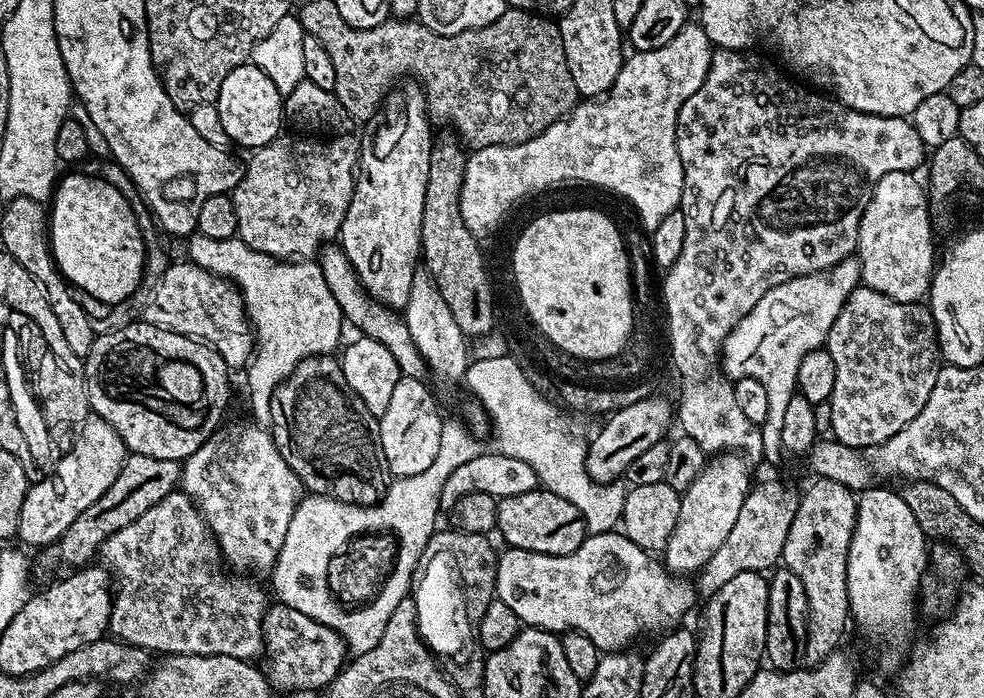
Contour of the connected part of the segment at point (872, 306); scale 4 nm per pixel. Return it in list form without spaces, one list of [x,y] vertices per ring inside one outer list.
[[[863,286],[855,288],[838,318],[834,318],[826,347],[830,358],[834,358],[834,390],[828,401],[831,435],[836,436],[837,445],[846,448],[873,448],[894,438],[902,426],[914,422],[918,410],[926,406],[926,398],[930,398],[930,390],[934,390],[934,382],[942,367],[932,309],[920,302],[898,302],[886,294],[878,294],[878,290]]]

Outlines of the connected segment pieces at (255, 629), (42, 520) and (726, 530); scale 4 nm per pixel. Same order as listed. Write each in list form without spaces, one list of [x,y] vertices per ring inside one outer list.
[[[171,492],[158,506],[150,506],[142,518],[134,518],[130,526],[122,526],[122,530],[110,534],[98,556],[104,559],[101,560],[103,567],[114,581],[112,617],[108,626],[115,639],[133,648],[147,648],[152,654],[160,652],[173,656],[225,656],[252,662],[259,652],[261,655],[265,651],[264,616],[270,607],[269,593],[247,580],[252,579],[247,575],[220,569],[216,537],[187,492]]]
[[[95,414],[89,415],[88,421],[80,425],[75,436],[76,441],[73,442],[72,449],[57,462],[56,473],[49,480],[40,480],[37,484],[35,481],[28,489],[26,502],[22,502],[22,522],[18,522],[18,540],[21,540],[19,541],[21,545],[33,544],[36,550],[40,550],[53,544],[59,536],[66,534],[70,522],[74,522],[74,518],[78,518],[78,514],[82,514],[86,506],[98,502],[98,498],[102,498],[102,494],[110,490],[114,478],[118,478],[122,470],[126,459],[126,449],[118,430],[114,430],[110,422],[106,422],[101,416]]]
[[[717,453],[705,463],[687,491],[681,493],[678,519],[662,553],[663,563],[671,573],[683,576],[699,573],[730,534],[742,510],[742,502],[752,488],[748,468],[749,463],[739,453]]]

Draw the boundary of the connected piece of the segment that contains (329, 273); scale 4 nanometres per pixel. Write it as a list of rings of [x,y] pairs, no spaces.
[[[325,246],[318,253],[318,263],[322,270],[322,278],[326,278],[326,286],[330,286],[330,294],[334,294],[334,302],[338,302],[345,321],[357,328],[360,336],[369,336],[372,340],[382,342],[390,354],[394,354],[394,362],[398,362],[401,373],[406,376],[423,377],[426,365],[418,346],[414,346],[414,338],[406,326],[403,315],[387,304],[379,304],[362,286],[350,258],[346,258],[344,249],[339,246]]]

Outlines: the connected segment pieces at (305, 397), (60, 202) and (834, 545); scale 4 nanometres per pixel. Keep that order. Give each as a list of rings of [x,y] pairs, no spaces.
[[[335,355],[311,356],[305,360],[301,360],[298,366],[294,366],[291,374],[272,391],[270,431],[272,433],[272,440],[276,443],[276,448],[282,454],[282,458],[286,458],[286,466],[290,466],[290,470],[294,470],[294,474],[298,474],[301,485],[303,485],[309,493],[317,496],[328,496],[331,500],[337,500],[338,502],[367,506],[370,504],[379,504],[380,499],[383,498],[385,492],[387,492],[390,483],[390,473],[388,471],[386,458],[382,454],[380,421],[377,416],[370,414],[370,410],[366,410],[366,402],[362,402],[362,398],[358,398],[358,394],[354,394],[354,390],[350,388],[346,382],[346,378],[342,374],[342,366]]]
[[[73,171],[65,180],[63,177],[59,181],[50,208],[52,256],[69,285],[72,288],[86,290],[86,294],[94,294],[94,298],[110,306],[116,306],[123,300],[131,301],[132,284],[142,284],[140,236],[136,236],[136,224],[132,224],[132,212],[128,212],[128,204],[124,204],[122,197],[101,180],[82,178]]]
[[[813,479],[808,489],[803,489],[800,505],[794,514],[794,522],[790,522],[790,534],[786,534],[786,546],[782,557],[783,567],[789,568],[802,582],[808,599],[808,629],[806,630],[805,665],[821,664],[831,652],[841,647],[840,639],[844,631],[850,628],[848,610],[848,586],[846,580],[846,562],[850,554],[850,542],[856,525],[858,496],[855,491],[842,486],[833,480]]]

